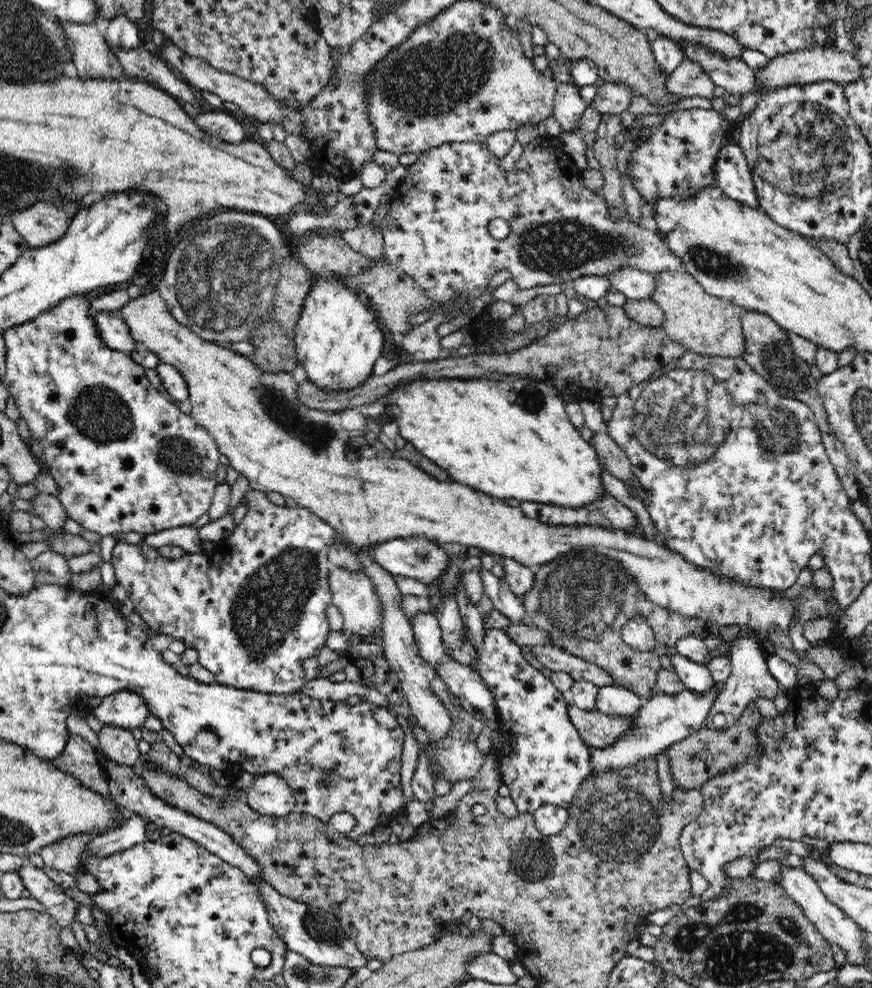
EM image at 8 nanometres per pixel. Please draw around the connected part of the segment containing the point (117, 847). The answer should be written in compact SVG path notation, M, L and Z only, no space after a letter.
M131 813L127 821L116 830L92 837L86 844L88 853L108 857L111 854L132 848L146 840L146 818L138 813Z

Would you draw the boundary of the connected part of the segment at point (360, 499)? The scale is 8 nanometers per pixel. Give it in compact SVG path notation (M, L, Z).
M158 290L131 298L124 307L112 314L117 314L126 321L131 337L153 352L160 363L171 364L180 371L187 382L189 399L193 406L190 414L196 423L211 434L221 454L229 458L230 466L248 479L250 490L278 492L289 501L310 508L316 517L326 520L326 523L337 531L343 542L353 546L352 554L355 554L357 561L361 563L361 572L370 577L381 601L381 644L385 650L385 658L399 678L400 688L405 692L415 722L428 733L429 742L440 742L440 738L449 736L454 726L454 719L451 711L432 690L431 680L436 677L436 671L428 667L420 657L410 618L400 607L404 595L396 585L393 575L372 559L370 552L380 542L410 537L424 537L440 544L457 542L463 545L465 550L474 552L485 550L502 558L512 558L513 561L530 568L558 560L564 554L593 552L619 562L628 571L628 576L632 576L633 581L638 582L640 590L646 592L646 596L656 604L656 608L668 608L685 617L710 620L719 626L748 625L748 629L752 629L752 633L756 633L756 638L761 642L767 641L772 629L782 629L783 634L788 634L788 624L794 618L794 606L798 608L800 622L806 622L818 614L826 616L826 612L830 616L838 614L838 608L832 606L832 602L828 602L830 592L826 594L818 592L816 587L802 588L798 598L786 600L786 597L782 598L782 592L774 596L772 588L748 587L748 584L740 583L736 578L723 578L722 575L715 574L714 570L696 567L684 559L684 556L664 548L662 544L661 546L654 544L654 540L646 540L644 536L630 535L620 529L604 529L586 524L585 526L545 525L536 519L527 518L520 507L509 506L504 499L484 494L451 479L436 480L404 457L389 451L379 441L376 433L345 430L342 428L339 412L323 411L304 405L298 399L298 383L294 381L291 372L262 371L246 355L222 347L214 341L203 340L186 325L180 325L172 317L166 301Z

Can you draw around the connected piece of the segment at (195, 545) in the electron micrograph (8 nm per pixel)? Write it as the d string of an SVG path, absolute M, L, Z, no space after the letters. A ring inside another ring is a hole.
M193 525L170 528L156 534L146 535L141 543L148 547L154 547L156 550L162 546L174 545L181 547L186 553L208 554L202 548L199 532Z

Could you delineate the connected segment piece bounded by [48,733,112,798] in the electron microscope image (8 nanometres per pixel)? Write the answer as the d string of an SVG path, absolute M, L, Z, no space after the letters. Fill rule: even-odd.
M69 734L67 745L59 757L48 760L66 774L74 774L84 786L104 798L112 798L106 777L97 760L98 752L78 734Z

